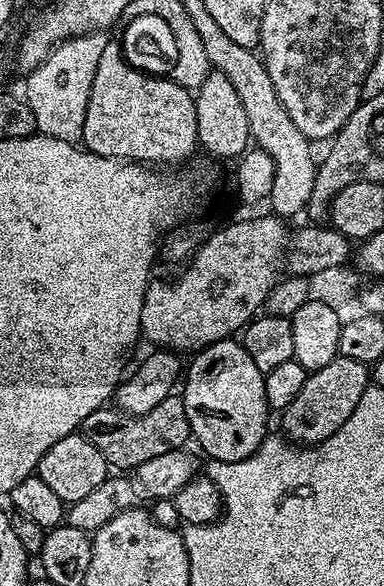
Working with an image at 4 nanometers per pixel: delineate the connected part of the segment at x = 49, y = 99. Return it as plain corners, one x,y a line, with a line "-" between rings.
90,31
87,35
76,35
74,39
66,39
51,50
40,67
34,67
26,76
27,91
25,98
29,109
33,109
35,130
40,135
57,137
57,141
78,144
85,129
85,109
89,109
89,89
93,89
93,73
97,73
97,61
101,61
101,52
109,42
103,31

